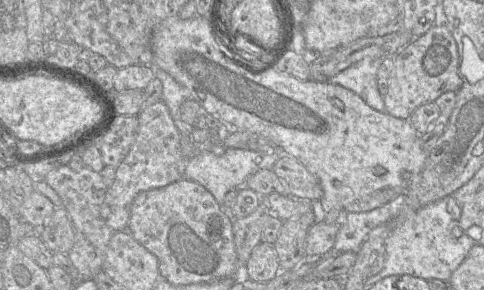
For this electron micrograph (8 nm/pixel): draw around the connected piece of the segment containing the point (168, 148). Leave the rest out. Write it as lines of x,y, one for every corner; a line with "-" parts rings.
161,100
145,104
138,114
138,133
136,140
125,159
116,168
113,184
107,189
101,207
101,216
114,231
127,230
131,205
141,193
172,184
185,176
187,158
181,147
181,135

